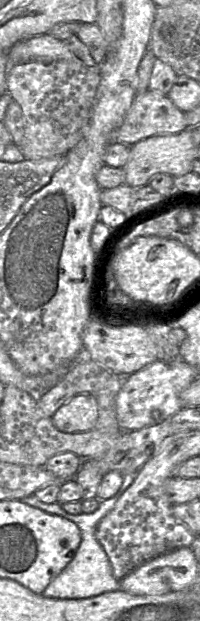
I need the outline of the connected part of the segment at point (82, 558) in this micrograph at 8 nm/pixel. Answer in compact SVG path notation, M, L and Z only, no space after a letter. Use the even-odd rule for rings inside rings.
M136 473L123 474L123 482L117 493L109 499L101 500L99 507L90 514L69 514L63 510L59 502L43 503L34 495L20 499L20 501L29 506L40 509L49 514L60 516L75 523L81 531L81 543L73 559L69 562L66 568L50 582L41 594L42 596L52 599L84 599L120 589L120 581L113 575L108 556L96 539L95 533L98 523L114 508L117 500L126 491L126 489L132 485L135 477Z

